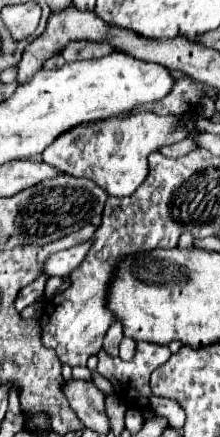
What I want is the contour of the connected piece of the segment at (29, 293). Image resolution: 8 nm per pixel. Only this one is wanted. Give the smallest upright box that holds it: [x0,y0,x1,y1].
[16,276,48,312]

